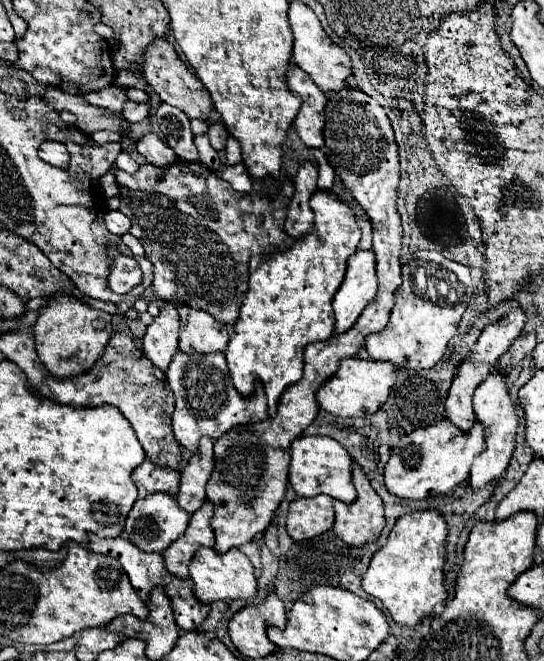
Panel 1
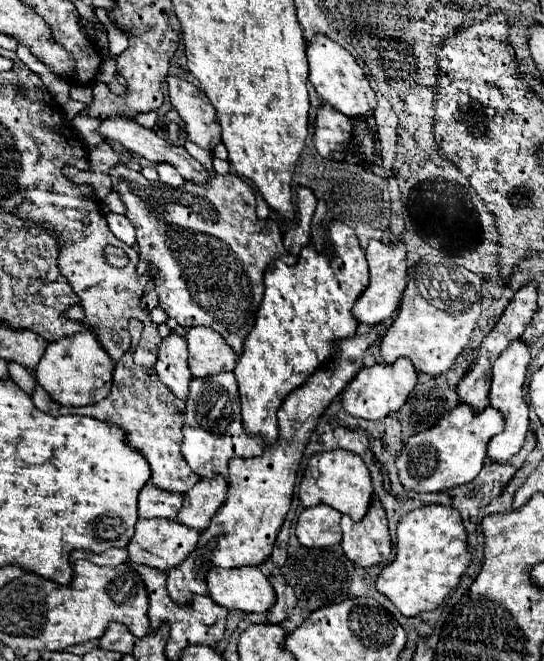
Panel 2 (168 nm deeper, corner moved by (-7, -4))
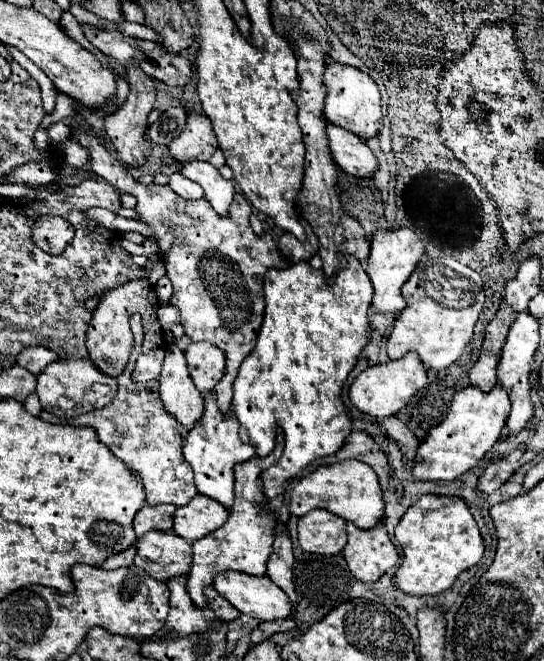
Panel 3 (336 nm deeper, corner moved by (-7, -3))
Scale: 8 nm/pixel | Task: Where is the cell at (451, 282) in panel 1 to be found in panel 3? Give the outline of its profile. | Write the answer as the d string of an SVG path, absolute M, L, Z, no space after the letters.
M423 257L409 281L403 285L403 299L407 301L407 307L397 315L393 333L387 341L389 359L401 359L407 351L417 351L427 369L441 371L453 365L473 337L473 327L483 309L479 297L483 297L483 279L471 267L459 263L455 257Z

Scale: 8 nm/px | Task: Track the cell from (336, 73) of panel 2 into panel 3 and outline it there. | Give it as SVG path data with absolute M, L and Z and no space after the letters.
M333 61L325 67L323 85L327 89L325 117L331 123L353 131L361 139L371 139L373 135L379 133L381 119L383 119L383 115L381 115L381 95L379 95L377 83L369 75L365 75L363 71L359 71L351 65L341 65L341 63Z

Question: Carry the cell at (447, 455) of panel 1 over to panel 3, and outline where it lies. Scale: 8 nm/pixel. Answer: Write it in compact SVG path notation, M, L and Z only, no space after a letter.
M471 385L461 389L451 401L447 419L441 425L433 427L417 447L417 455L413 459L413 469L411 469L413 479L453 481L465 475L467 471L471 471L473 467L477 467L477 463L499 439L509 409L511 409L511 401L501 387L493 387L489 393L483 393L481 389L475 389Z

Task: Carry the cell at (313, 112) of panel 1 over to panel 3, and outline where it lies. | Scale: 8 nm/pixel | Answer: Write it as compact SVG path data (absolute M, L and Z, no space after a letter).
M333 123L327 125L327 137L331 155L341 169L355 177L371 177L377 171L377 159L361 137Z

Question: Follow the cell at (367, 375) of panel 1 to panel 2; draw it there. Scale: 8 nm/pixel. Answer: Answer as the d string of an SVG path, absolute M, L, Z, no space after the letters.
M399 358L395 364L375 364L369 368L361 368L343 392L343 408L347 414L357 418L381 420L387 414L397 412L405 404L415 384L417 384L417 370L409 358Z

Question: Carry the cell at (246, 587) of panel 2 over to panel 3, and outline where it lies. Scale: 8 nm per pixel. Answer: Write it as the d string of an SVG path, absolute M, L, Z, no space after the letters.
M225 571L215 577L213 587L239 613L249 617L273 621L291 615L289 597L267 575L249 577L237 571Z

